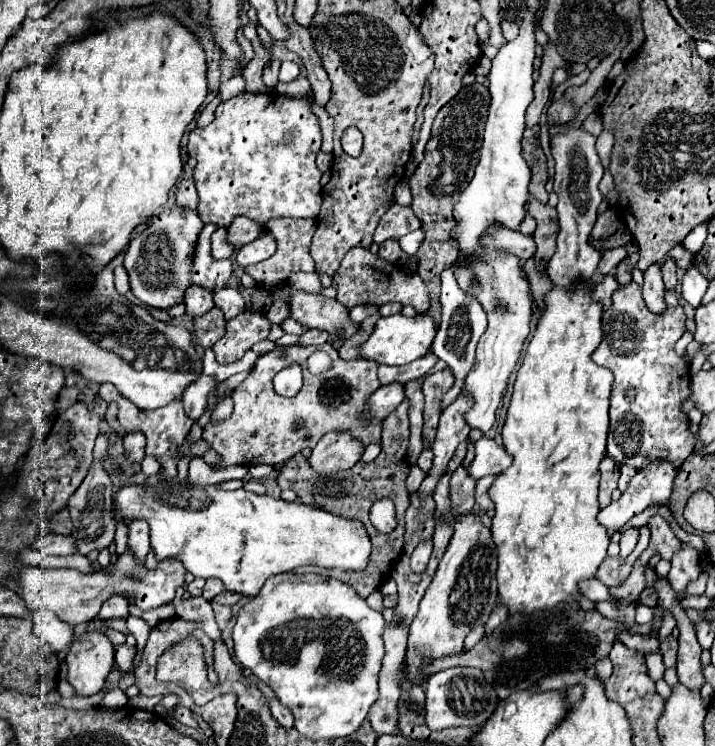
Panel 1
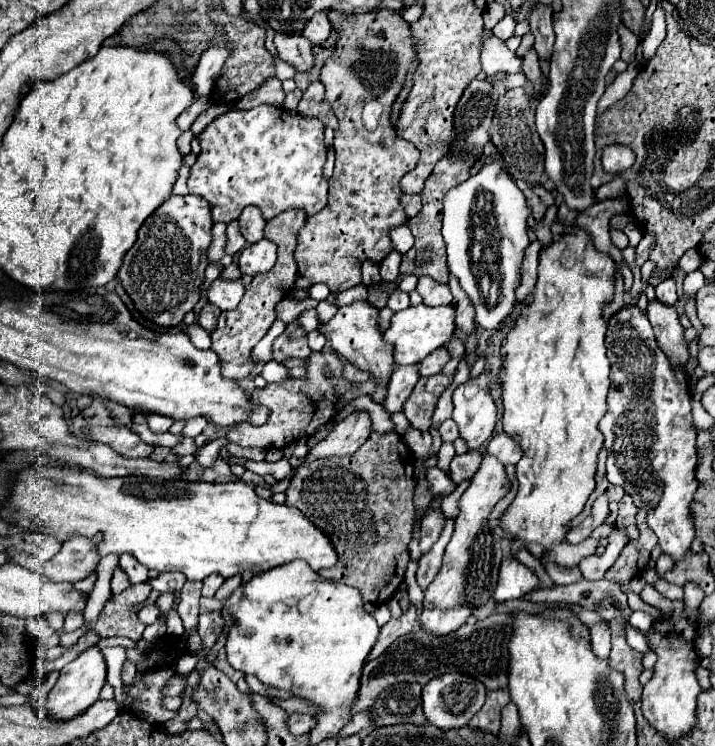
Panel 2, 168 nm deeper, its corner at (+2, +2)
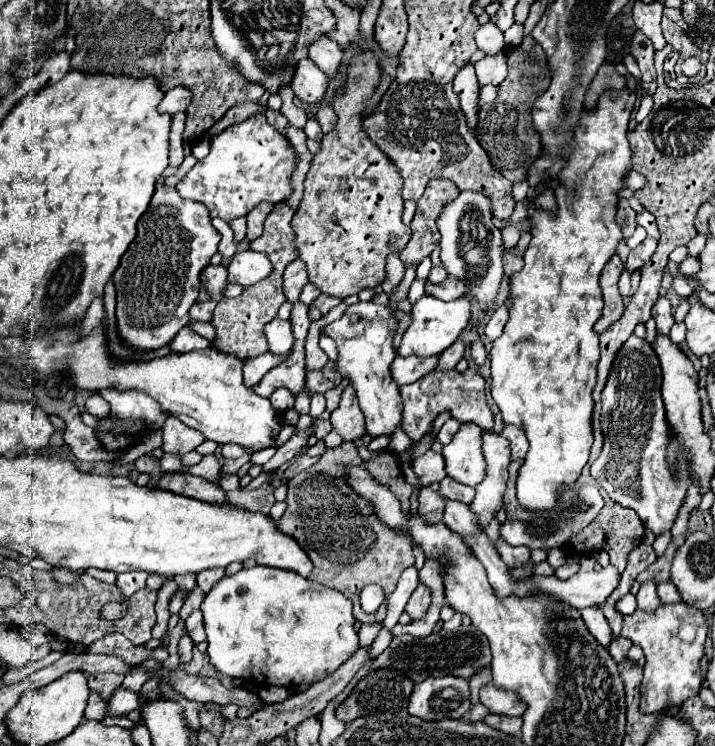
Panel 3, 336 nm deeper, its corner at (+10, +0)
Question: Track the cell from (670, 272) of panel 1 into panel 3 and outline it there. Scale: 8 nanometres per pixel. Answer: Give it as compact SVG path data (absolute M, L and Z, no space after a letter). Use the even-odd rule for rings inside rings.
M661 297L655 307L653 307L653 319L657 321L657 333L659 335L669 335L671 327L673 327L673 313L671 313L671 303L669 299Z

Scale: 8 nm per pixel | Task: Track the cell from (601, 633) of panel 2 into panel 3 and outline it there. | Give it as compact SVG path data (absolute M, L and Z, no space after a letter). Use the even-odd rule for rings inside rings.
M585 607L585 609L581 611L581 615L583 615L583 621L585 621L585 625L589 627L591 635L593 635L603 647L609 647L613 635L611 635L611 627L609 627L609 621L605 619L603 611L601 611L599 607Z

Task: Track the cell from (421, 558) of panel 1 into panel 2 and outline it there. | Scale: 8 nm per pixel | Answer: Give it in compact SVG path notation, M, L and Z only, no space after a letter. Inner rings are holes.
M431 511L423 517L421 521L421 537L419 537L419 547L421 547L421 553L427 553L433 543L437 541L441 529L443 529L443 513L441 511Z

